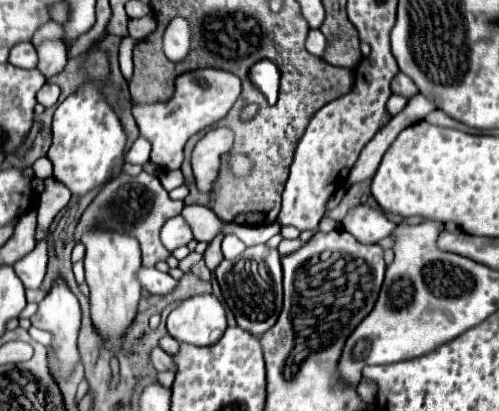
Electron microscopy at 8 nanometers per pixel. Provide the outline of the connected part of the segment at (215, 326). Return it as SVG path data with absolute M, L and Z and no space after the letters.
M213 294L187 298L167 318L167 332L177 342L193 346L211 346L219 342L225 328L225 310Z

